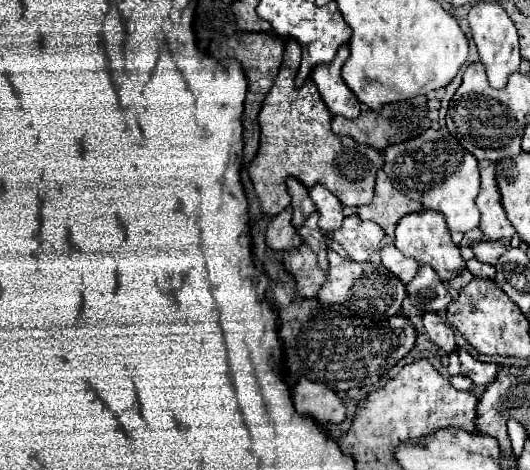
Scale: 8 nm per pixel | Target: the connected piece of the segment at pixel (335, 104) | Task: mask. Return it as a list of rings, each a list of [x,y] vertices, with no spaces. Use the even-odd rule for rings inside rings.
[[[342,45],[340,51],[336,53],[336,59],[332,59],[332,63],[322,63],[316,65],[310,73],[310,77],[314,79],[324,103],[328,105],[328,109],[332,111],[332,115],[342,115],[346,119],[356,119],[360,113],[360,101],[358,97],[350,91],[350,87],[344,83],[340,71],[344,61],[350,55],[350,47]]]

